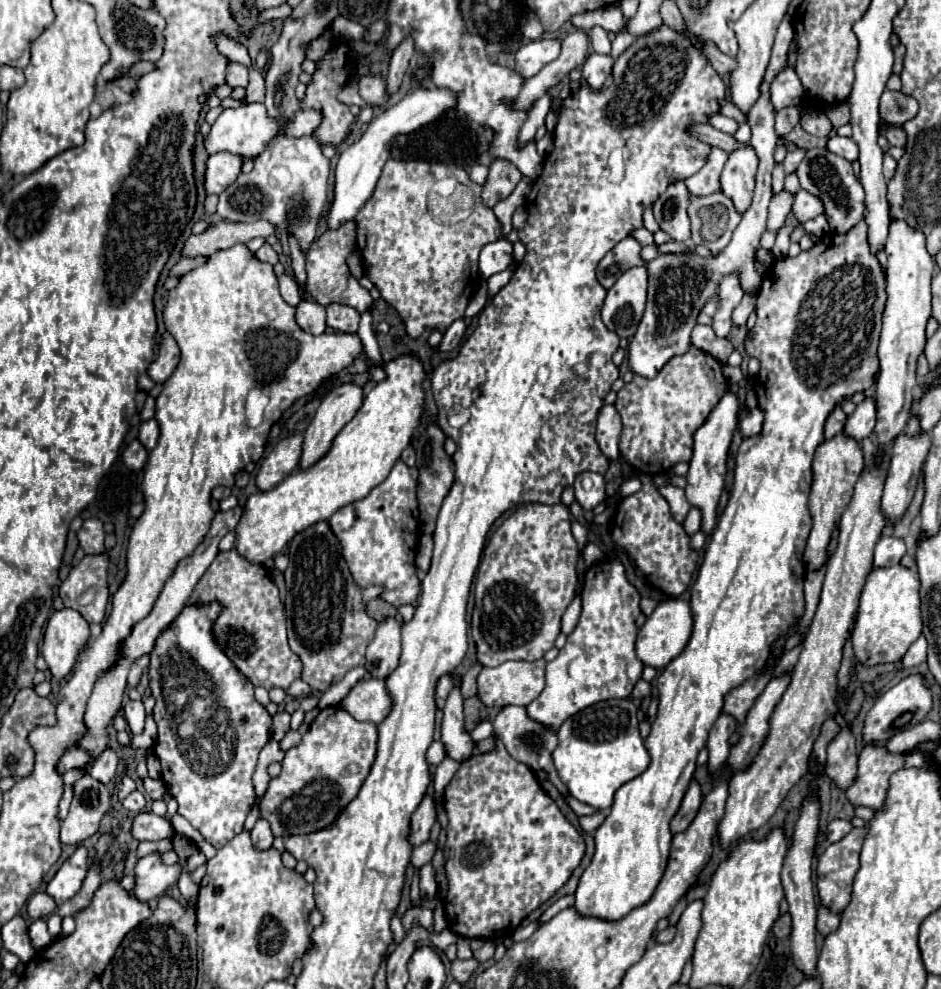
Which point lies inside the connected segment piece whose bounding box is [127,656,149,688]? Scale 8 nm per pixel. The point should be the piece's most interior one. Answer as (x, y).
(137, 669)

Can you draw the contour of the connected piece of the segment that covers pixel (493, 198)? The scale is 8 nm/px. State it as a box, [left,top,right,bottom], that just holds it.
[481,160,523,208]

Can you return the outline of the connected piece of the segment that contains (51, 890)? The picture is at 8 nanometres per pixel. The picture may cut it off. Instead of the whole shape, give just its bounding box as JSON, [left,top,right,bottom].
[47,846,89,904]

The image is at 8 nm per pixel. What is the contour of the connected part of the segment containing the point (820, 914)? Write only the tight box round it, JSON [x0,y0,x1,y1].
[817,906,839,936]

